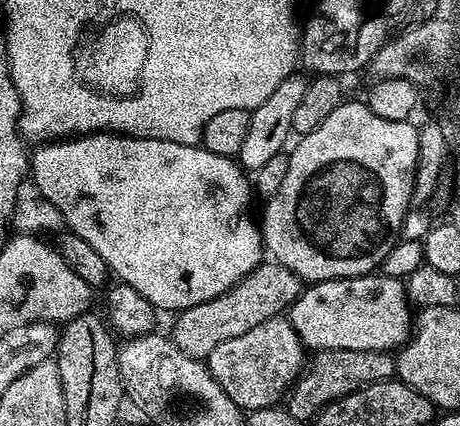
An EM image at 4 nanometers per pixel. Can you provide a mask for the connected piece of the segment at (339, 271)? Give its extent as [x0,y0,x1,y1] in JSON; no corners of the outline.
[259,100,419,284]

